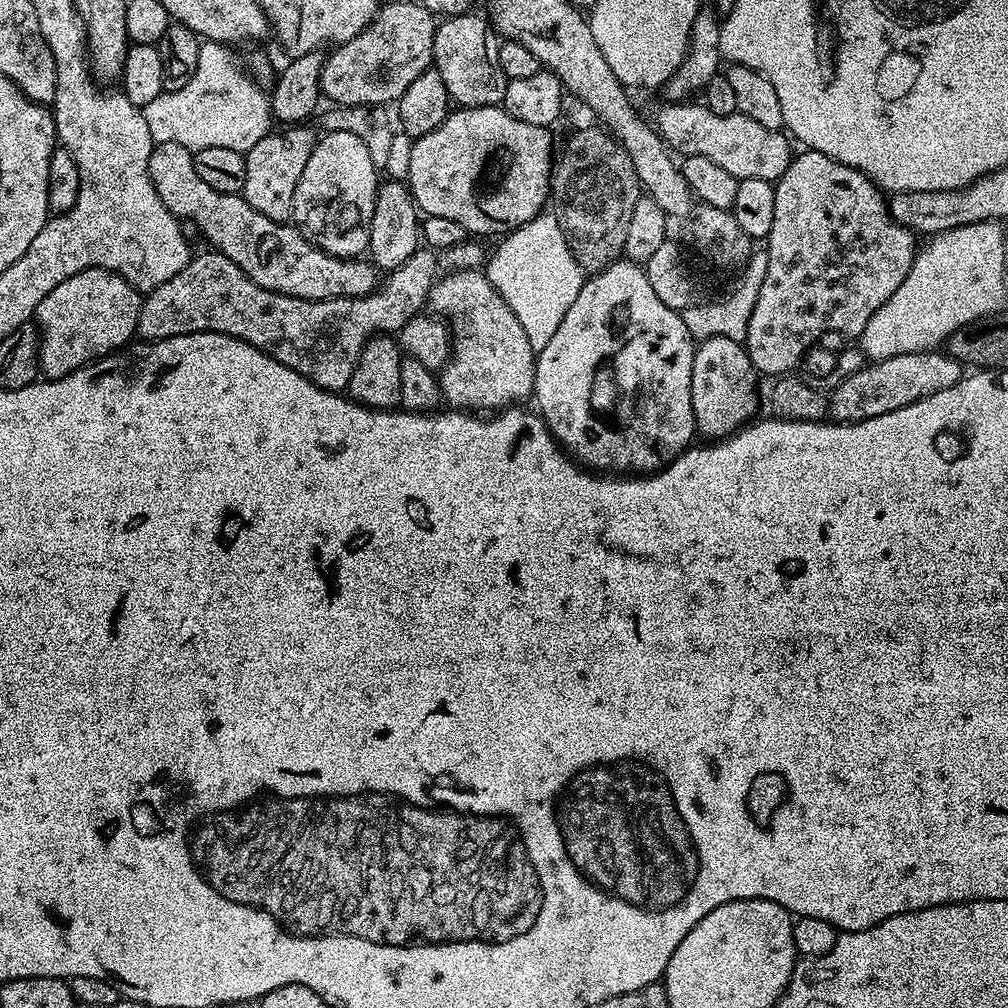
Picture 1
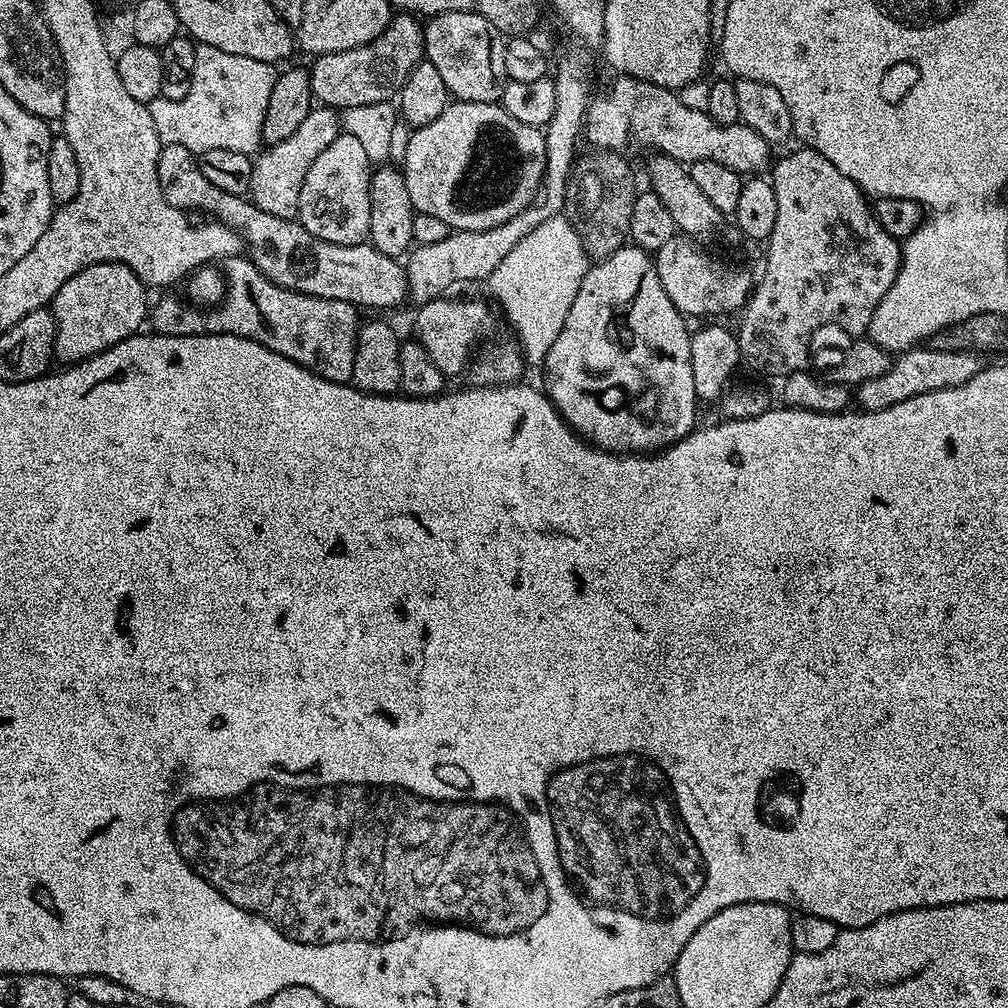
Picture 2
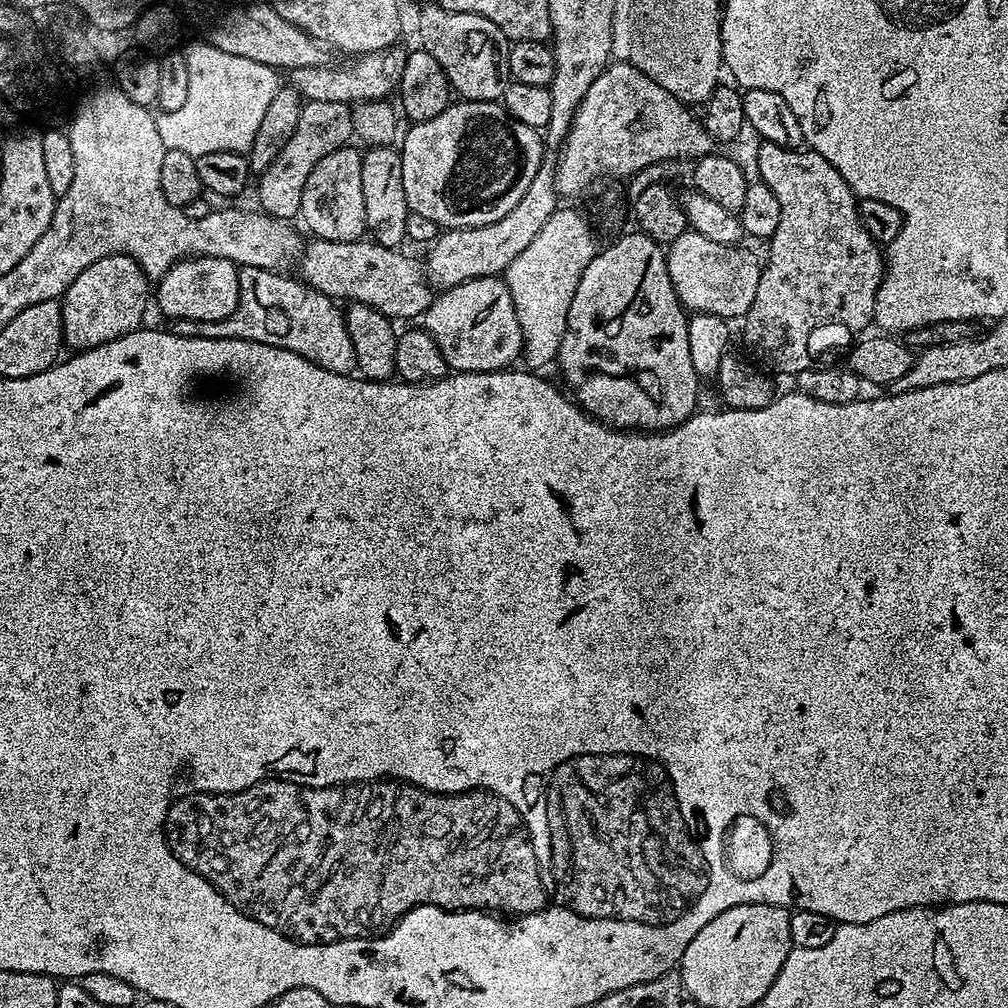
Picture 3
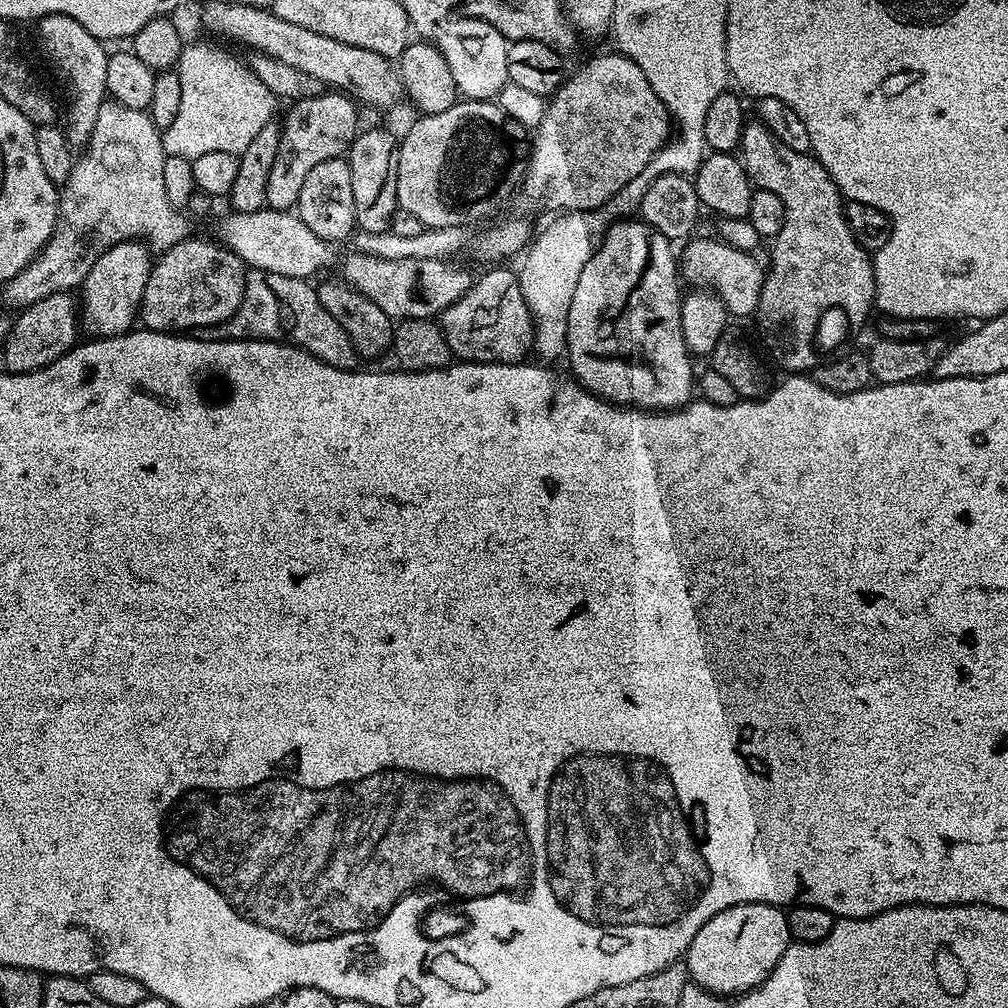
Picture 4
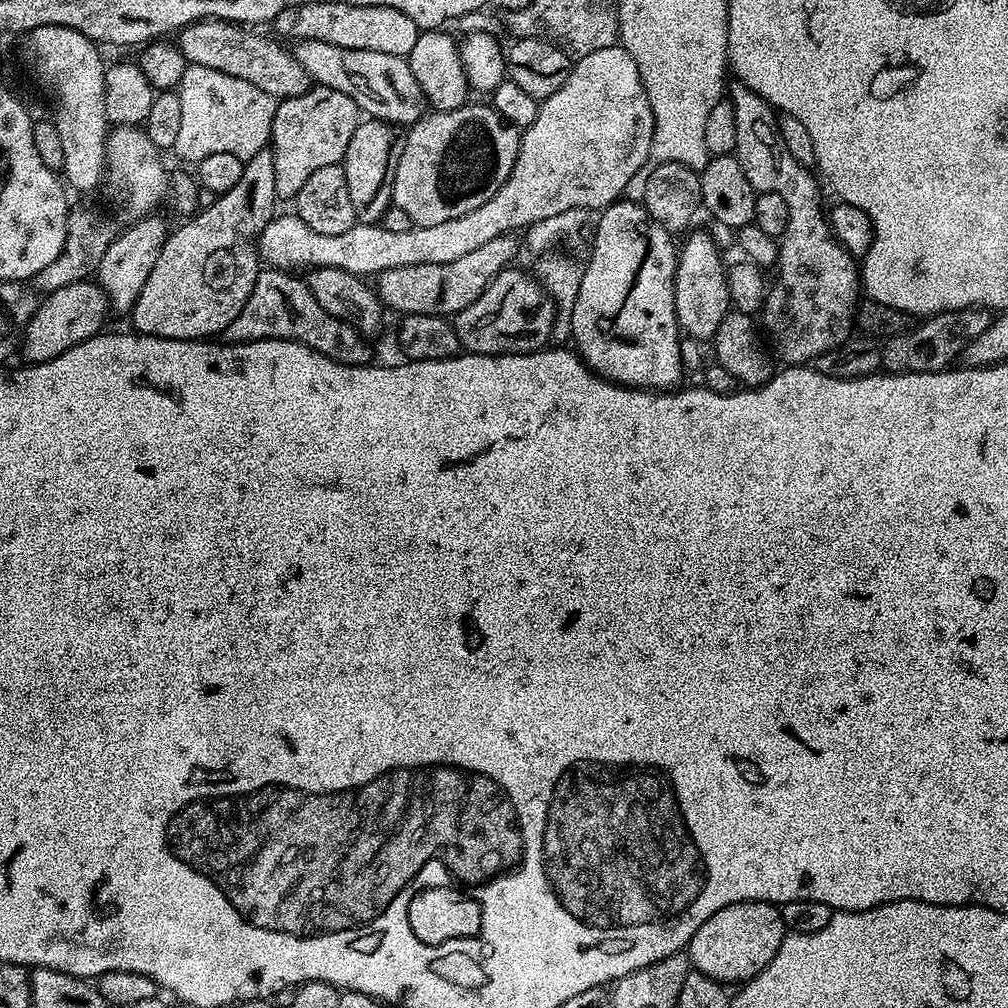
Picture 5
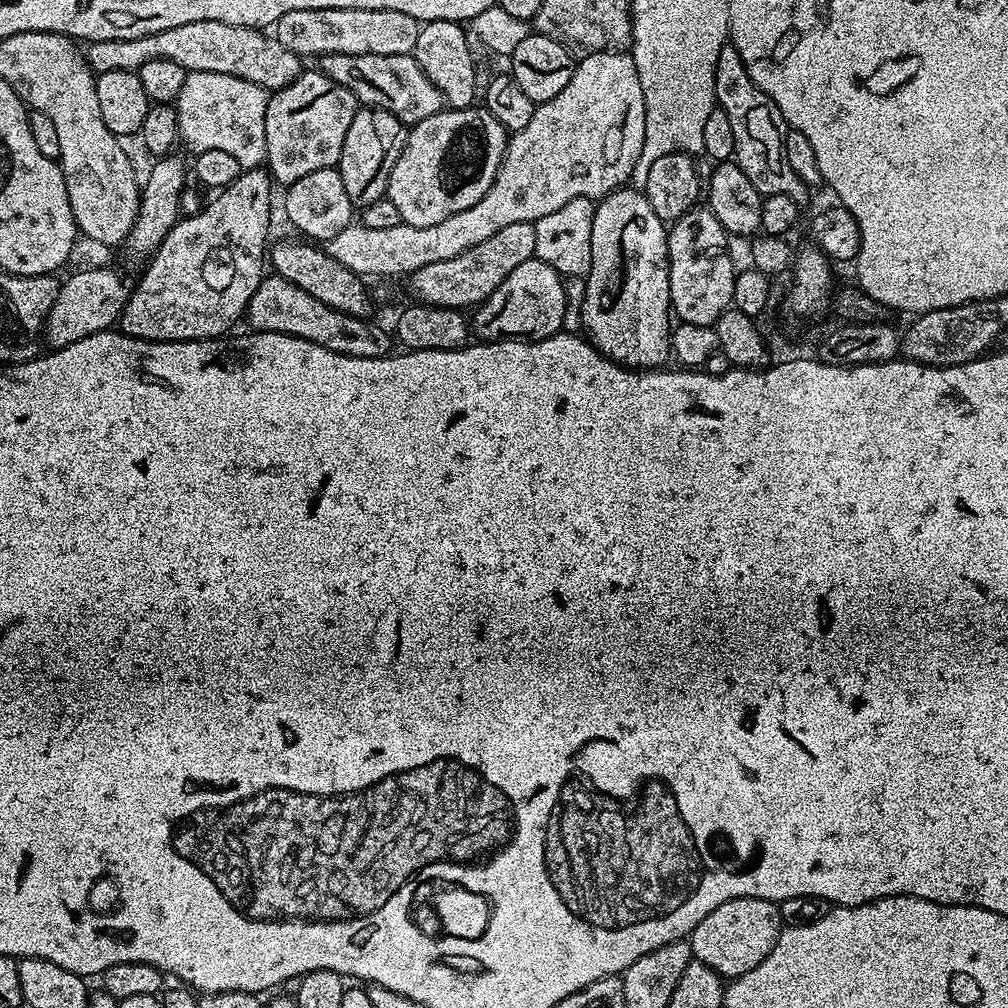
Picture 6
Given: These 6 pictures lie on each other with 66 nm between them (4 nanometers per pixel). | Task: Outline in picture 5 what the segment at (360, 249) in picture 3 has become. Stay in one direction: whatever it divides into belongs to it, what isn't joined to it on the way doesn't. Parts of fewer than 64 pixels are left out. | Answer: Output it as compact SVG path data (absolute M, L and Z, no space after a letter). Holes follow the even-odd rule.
M507 232L498 238L490 238L490 242L478 246L478 250L470 250L470 254L462 254L462 258L454 258L454 262L391 268L375 277L374 287L380 299L396 314L438 314L454 318L466 310L466 306L470 306L470 302L474 302L474 298L478 298L486 286L490 286L492 279L503 268L515 261L512 259L522 252L521 241L516 239L513 233Z

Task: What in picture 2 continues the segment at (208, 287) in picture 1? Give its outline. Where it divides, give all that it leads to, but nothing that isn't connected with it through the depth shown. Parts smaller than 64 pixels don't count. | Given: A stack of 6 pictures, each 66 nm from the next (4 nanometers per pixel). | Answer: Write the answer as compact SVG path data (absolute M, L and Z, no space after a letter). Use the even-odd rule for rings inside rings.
M574 48L561 58L560 69L554 72L554 114L544 132L546 170L544 183L540 185L536 199L526 210L502 222L502 226L494 226L485 232L452 230L446 238L442 238L442 242L416 244L406 256L408 287L413 305L419 306L431 300L441 299L447 293L444 292L447 288L452 288L455 284L464 284L467 280L487 281L488 276L494 274L498 262L502 262L502 258L506 258L506 254L510 254L510 250L514 250L514 246L518 246L518 242L522 242L522 238L526 238L530 230L542 226L546 218L561 215L565 211L568 185L572 179L574 161L578 156L576 143L582 140L588 119L588 65L591 62L588 53L580 48ZM247 255L231 256L222 261L222 271L226 281L223 300L215 306L197 306L187 299L176 296L164 296L150 308L150 328L158 336L244 336L247 340L258 342L294 362L306 370L339 384L349 383L354 370L354 350L356 349L356 331L362 323L361 313L350 302L338 302L326 298L314 298L289 288L278 286L266 278L254 266Z

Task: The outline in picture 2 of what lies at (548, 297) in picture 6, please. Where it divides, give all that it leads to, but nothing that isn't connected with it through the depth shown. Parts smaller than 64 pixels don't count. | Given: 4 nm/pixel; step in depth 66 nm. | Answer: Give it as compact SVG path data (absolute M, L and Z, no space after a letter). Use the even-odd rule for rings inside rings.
M448 299L431 300L415 309L414 339L422 346L426 346L426 354L430 354L430 358L434 358L434 366L438 366L438 370L442 370L444 377L452 378L452 376L458 375L464 367L465 371L473 363L474 353L477 351L476 343L486 339L495 330L497 313L487 299L485 299L486 301Z

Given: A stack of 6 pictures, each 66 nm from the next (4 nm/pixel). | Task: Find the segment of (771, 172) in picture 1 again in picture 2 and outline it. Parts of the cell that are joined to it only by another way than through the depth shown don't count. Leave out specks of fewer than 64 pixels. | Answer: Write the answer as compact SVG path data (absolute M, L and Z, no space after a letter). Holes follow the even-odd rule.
M633 76L615 77L608 92L593 99L588 106L586 140L597 149L611 149L623 153L628 143L652 148L653 153L669 156L685 166L694 162L713 160L730 166L741 174L764 174L773 163L773 149L758 134L745 124L715 124L703 107L691 108L679 100L677 93Z

